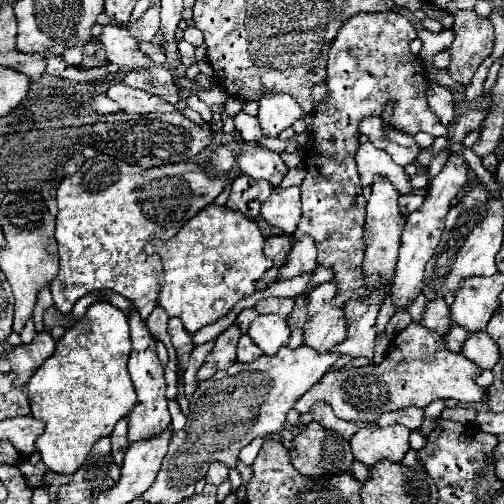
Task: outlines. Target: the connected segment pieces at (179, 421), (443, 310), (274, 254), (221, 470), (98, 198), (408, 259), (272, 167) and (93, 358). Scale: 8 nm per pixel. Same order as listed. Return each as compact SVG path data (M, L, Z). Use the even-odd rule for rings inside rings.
M176 400L168 402L168 409L171 415L171 425L174 431L180 430L187 423L187 418L182 413L179 404Z
M437 298L433 302L429 302L427 310L425 310L425 316L423 316L423 326L427 330L433 330L437 332L439 336L445 336L447 334L447 328L451 328L451 312L449 312L449 306L445 304L443 298Z
M273 236L265 242L265 254L271 260L285 260L291 252L291 236Z
M213 462L213 464L209 466L209 472L207 472L207 476L205 476L205 482L207 482L207 484L213 484L213 486L219 486L221 482L227 480L227 474L229 474L229 468L227 468L225 464Z
M97 154L95 158L85 160L85 164L73 176L63 178L57 190L59 214L57 214L55 238L59 244L61 270L51 284L55 308L61 310L63 314L69 314L73 304L85 294L93 290L115 290L135 304L141 320L147 320L147 316L157 306L157 294L161 288L159 280L161 258L147 256L143 250L145 244L149 240L173 238L187 220L191 220L205 206L213 204L213 200L221 194L221 190L227 184L229 182L225 178L217 178L207 168L201 168L199 164L193 162L167 164L141 170L139 166L123 164L121 160L115 160L113 156L107 154Z
M451 154L447 164L443 166L443 170L429 182L423 206L407 216L407 222L405 222L405 228L403 228L403 236L401 236L397 270L395 270L393 284L391 284L391 298L393 298L393 306L397 310L407 310L407 306L421 294L425 264L435 254L435 248L437 248L441 232L443 232L445 216L447 216L449 208L451 208L451 200L465 186L465 182L467 182L467 162L465 162L463 156Z
M243 142L241 152L243 154L237 158L239 168L255 180L267 180L277 186L289 170L277 152L271 152L255 142Z
M97 302L65 332L57 342L55 354L29 380L31 414L45 422L45 432L37 438L37 450L51 472L77 472L93 444L109 436L115 424L129 416L137 400L127 372L129 354L131 336L127 316L109 302Z

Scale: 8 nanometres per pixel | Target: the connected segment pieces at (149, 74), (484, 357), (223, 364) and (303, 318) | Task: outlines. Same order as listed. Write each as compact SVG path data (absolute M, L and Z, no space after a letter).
M163 66L133 70L123 78L123 84L145 90L155 96L161 96L163 100L167 100L173 106L177 106L177 102L179 102L179 92L177 92L177 86L173 84L173 76Z
M487 332L469 334L461 354L469 358L473 364L477 364L481 370L491 370L499 362L499 348Z
M233 324L223 334L219 334L219 338L215 342L215 348L207 354L203 366L197 372L197 382L203 382L203 380L211 378L217 370L227 370L237 360L235 350L237 350L239 336L241 336L241 332L239 332L237 324Z
M305 294L295 298L295 308L293 308L287 324L289 324L289 328L295 328L295 326L303 328L307 324L307 298L305 298Z

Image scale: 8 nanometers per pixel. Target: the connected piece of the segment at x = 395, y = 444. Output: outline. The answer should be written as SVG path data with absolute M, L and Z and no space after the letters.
M399 424L387 428L361 428L351 438L351 450L353 456L367 468L375 466L383 458L401 462L403 456L411 450L409 430Z

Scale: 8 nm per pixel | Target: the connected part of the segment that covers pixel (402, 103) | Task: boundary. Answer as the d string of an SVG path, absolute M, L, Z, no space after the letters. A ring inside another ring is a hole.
M377 12L377 14L357 14L349 22L345 22L331 44L329 62L327 62L327 88L331 88L331 100L327 104L319 104L313 112L313 132L311 132L311 150L315 154L307 154L307 176L301 184L301 202L303 202L303 218L293 232L293 236L311 236L319 250L317 264L333 270L333 282L337 284L339 292L335 294L335 306L345 308L347 300L355 296L367 296L363 284L363 256L365 256L365 236L363 236L363 220L365 220L365 206L367 200L361 194L359 174L355 166L355 152L359 148L359 120L363 116L381 116L387 104L393 106L391 126L403 130L405 134L429 132L433 136L445 136L447 128L439 122L439 118L431 112L427 104L425 90L429 88L429 78L425 74L425 66L418 55L411 54L409 44L417 38L415 26L397 12Z

